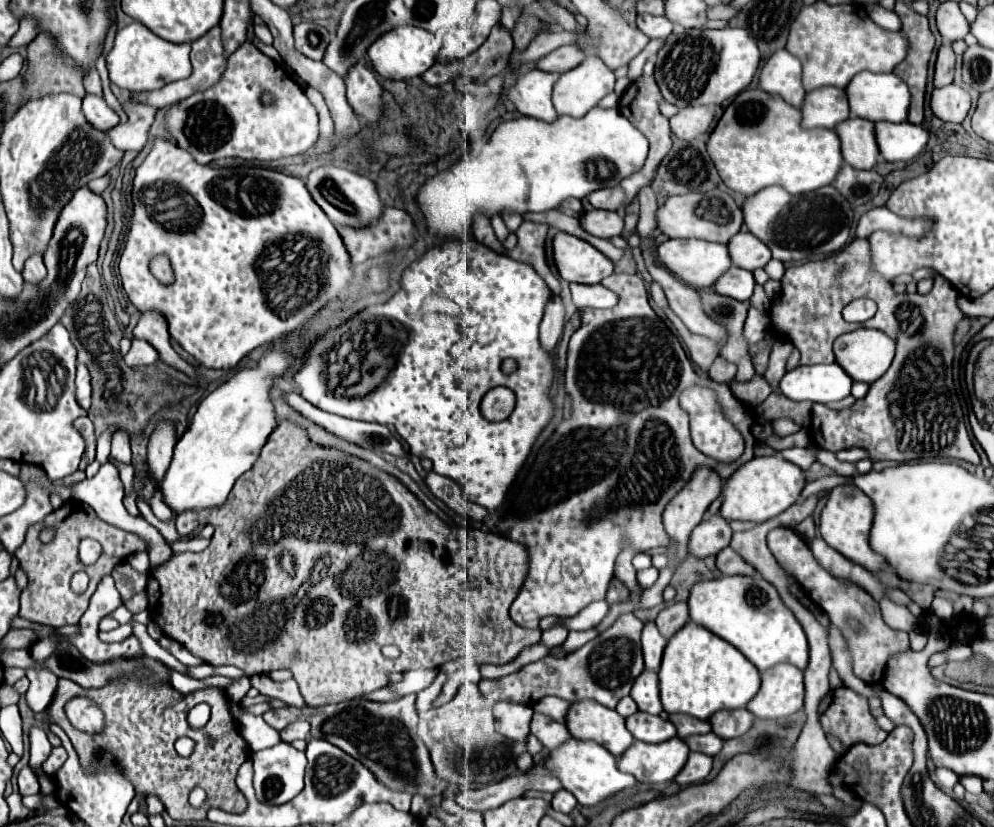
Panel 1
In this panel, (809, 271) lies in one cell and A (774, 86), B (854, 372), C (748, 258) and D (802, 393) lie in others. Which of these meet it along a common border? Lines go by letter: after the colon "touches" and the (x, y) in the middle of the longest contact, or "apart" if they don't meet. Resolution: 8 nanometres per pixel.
A: apart
B: touches (872, 328)
C: apart
D: touches (817, 364)

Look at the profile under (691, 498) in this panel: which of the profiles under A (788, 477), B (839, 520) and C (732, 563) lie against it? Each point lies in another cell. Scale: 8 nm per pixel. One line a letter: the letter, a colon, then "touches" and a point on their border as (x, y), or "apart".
A: touches (721, 488)
B: apart
C: apart

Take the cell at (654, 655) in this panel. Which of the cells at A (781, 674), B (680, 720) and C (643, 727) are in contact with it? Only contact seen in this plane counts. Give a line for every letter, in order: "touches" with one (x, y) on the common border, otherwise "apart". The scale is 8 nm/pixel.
A: apart
B: apart
C: apart

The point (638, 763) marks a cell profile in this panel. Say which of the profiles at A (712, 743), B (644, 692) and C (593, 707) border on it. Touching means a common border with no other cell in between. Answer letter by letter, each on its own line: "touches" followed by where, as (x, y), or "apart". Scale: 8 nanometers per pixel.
A: touches (686, 745)
B: apart
C: touches (626, 749)

